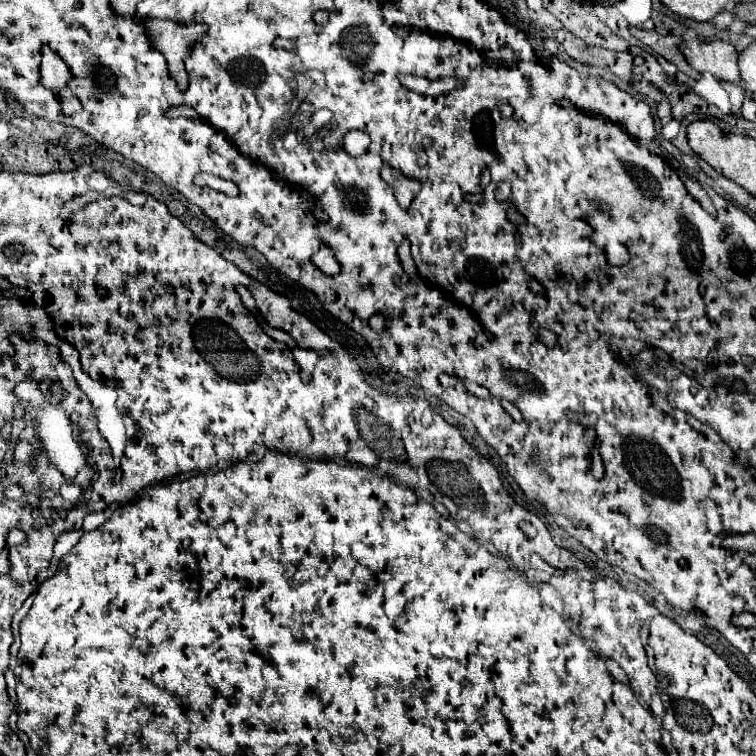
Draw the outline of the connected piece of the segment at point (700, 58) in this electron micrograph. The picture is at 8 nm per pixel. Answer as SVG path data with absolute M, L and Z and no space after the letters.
M698 37L686 39L680 45L686 61L700 73L708 71L720 81L740 83L738 51L726 41L702 41Z

